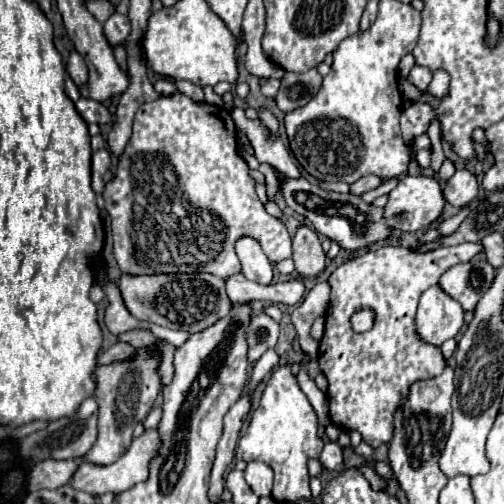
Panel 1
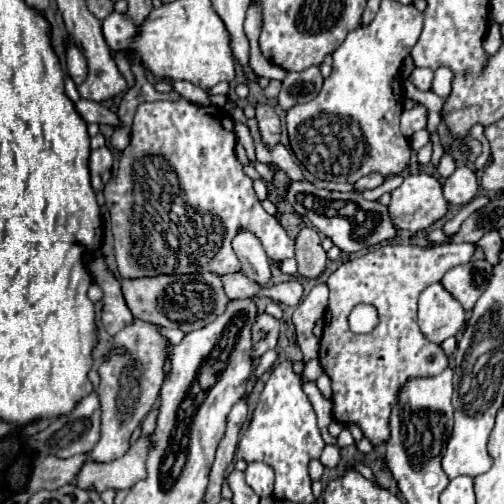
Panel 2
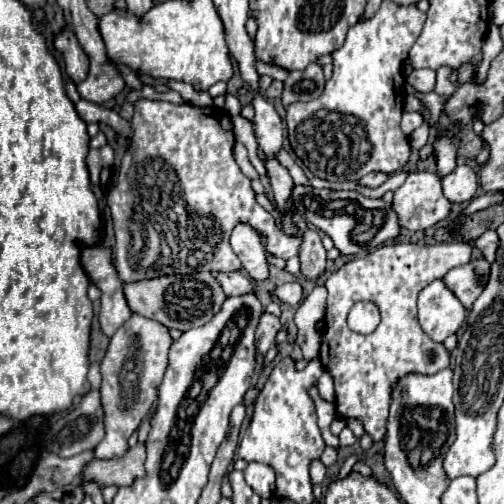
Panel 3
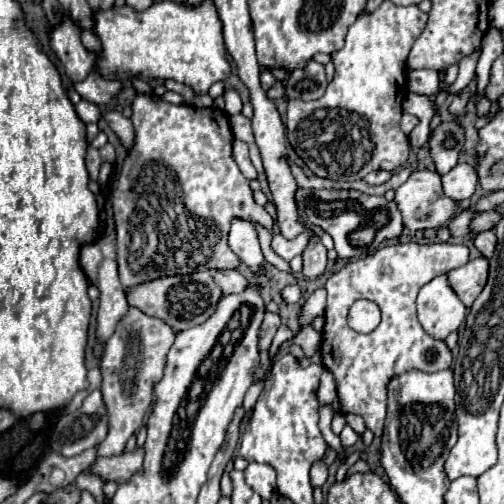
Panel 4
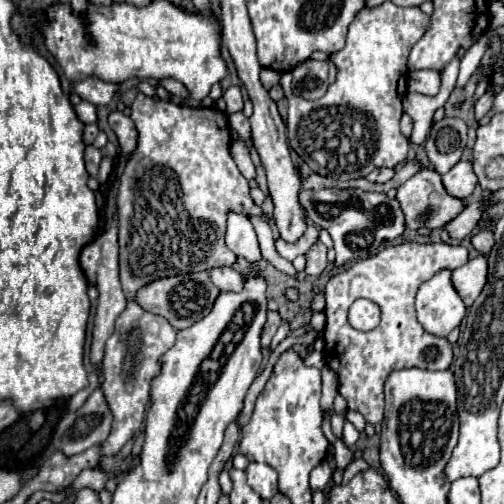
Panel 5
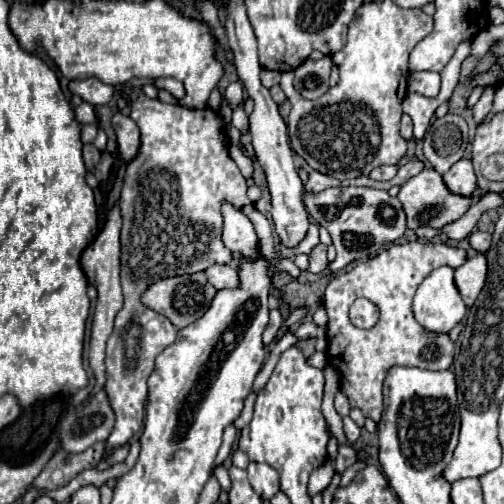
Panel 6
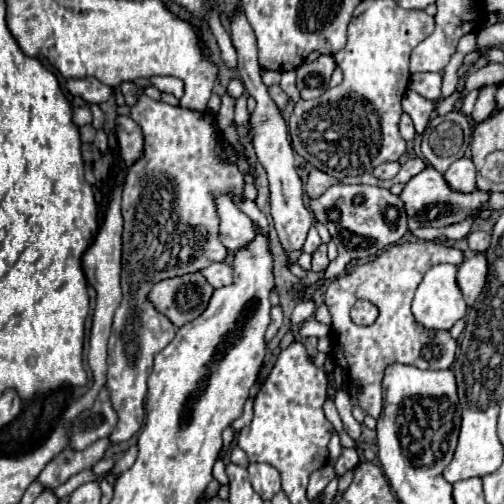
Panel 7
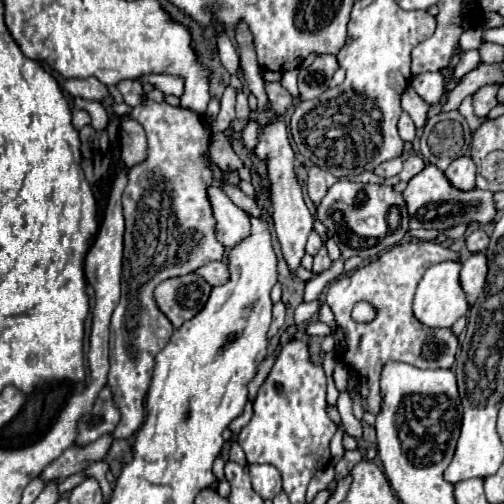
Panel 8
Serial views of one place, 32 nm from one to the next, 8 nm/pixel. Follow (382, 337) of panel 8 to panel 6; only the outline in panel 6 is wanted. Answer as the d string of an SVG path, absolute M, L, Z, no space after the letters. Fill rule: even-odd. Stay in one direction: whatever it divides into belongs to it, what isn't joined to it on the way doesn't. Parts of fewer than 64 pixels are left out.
M406 242L406 244L394 244L388 250L382 250L376 258L354 266L350 272L344 274L336 274L328 288L326 288L326 296L324 296L324 306L328 310L330 322L328 322L328 362L340 370L342 374L342 392L348 396L350 406L352 408L360 408L364 412L364 416L370 416L374 422L380 420L382 416L382 380L388 372L390 366L418 366L418 368L426 368L426 370L448 370L452 360L454 360L454 342L450 340L448 334L436 334L436 332L428 332L424 330L416 318L412 316L410 304L414 298L416 288L420 286L420 282L438 266L448 264L452 268L458 268L460 264L464 264L466 260L466 252L462 248L452 248L446 244L434 244L434 242ZM356 298L368 298L370 302L374 302L380 308L380 320L376 322L376 326L364 330L364 328L356 328L350 318L348 318L348 310L354 304Z

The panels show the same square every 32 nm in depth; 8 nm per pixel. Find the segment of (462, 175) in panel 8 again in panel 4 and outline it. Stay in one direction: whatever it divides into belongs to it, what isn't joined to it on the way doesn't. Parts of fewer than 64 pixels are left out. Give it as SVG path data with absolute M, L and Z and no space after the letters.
M456 164L448 174L442 176L444 192L452 200L468 200L478 184L478 176L470 164Z

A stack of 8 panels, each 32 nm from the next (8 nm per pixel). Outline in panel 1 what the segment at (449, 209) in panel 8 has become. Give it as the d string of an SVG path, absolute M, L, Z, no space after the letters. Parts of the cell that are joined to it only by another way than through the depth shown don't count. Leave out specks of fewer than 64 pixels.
M404 176L400 180L400 184L390 192L388 196L388 204L384 208L384 216L388 220L388 226L394 230L402 230L402 232L416 232L416 230L424 230L428 228L432 222L436 222L442 212L444 212L444 196L440 190L440 184L436 178L430 176Z

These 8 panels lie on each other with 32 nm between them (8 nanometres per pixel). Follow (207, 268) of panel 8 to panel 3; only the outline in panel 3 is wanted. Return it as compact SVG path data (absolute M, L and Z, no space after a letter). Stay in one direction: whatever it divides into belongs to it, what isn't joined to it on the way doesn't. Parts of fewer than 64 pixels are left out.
M216 272L214 276L220 282L220 286L224 288L226 296L240 296L240 294L254 290L252 282L240 272Z

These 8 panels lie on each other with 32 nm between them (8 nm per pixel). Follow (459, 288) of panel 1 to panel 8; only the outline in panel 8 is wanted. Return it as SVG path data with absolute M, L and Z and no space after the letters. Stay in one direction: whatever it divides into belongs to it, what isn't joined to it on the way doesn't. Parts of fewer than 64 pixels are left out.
M482 252L472 254L464 264L462 264L462 272L460 272L460 282L462 288L466 292L468 304L472 306L478 298L478 294L484 288L486 282L486 274L488 274L488 264L486 264L486 256Z

